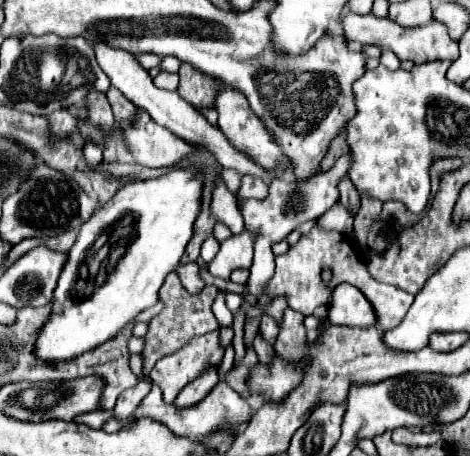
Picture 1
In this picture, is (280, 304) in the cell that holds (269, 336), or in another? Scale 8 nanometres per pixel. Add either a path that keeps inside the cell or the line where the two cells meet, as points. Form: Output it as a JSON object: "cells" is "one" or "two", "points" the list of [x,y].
{"cells":"two","points":[[264,315],[272,317],[272,319],[276,321],[277,326],[280,328]]}

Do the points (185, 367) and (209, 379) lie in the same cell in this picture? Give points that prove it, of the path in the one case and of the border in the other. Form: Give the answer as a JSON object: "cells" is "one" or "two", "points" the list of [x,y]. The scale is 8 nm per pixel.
{"cells":"two","points":[[173,404],[177,394],[180,394],[185,385],[189,385],[208,369],[212,367],[218,368]]}

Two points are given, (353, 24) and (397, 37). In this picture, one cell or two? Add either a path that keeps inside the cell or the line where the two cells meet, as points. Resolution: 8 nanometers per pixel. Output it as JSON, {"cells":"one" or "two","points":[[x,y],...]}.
{"cells":"one","points":[[375,27]]}

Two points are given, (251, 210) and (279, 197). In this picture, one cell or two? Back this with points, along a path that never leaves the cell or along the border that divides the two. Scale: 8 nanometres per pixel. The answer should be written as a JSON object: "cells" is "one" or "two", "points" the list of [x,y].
{"cells":"one","points":[[270,212]]}

